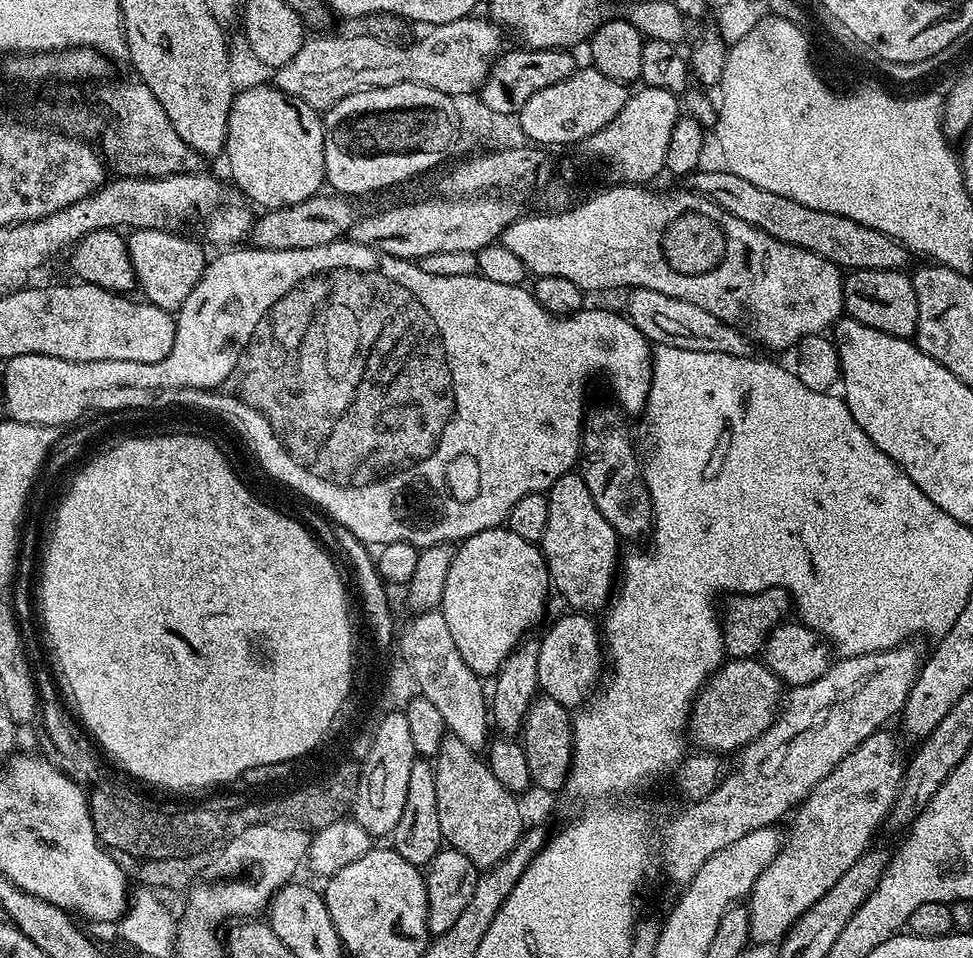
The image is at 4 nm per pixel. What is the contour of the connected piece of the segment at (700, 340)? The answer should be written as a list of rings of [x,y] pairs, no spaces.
[[[632,288],[627,296],[628,321],[653,345],[678,346],[678,350],[702,350],[702,354],[753,355],[753,341],[739,328],[722,322],[722,318],[714,318],[710,310],[702,310],[702,306],[694,306],[694,302],[670,298],[670,294],[658,294],[658,290],[645,288]]]

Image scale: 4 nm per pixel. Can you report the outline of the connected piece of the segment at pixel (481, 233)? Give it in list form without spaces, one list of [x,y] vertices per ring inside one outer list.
[[[500,194],[439,199],[390,208],[386,212],[376,212],[373,216],[361,215],[356,225],[348,231],[347,239],[358,246],[390,254],[399,260],[418,262],[426,258],[426,254],[457,250],[476,253],[482,250],[482,246],[497,243],[506,226],[518,218],[518,211],[508,201],[511,199]]]

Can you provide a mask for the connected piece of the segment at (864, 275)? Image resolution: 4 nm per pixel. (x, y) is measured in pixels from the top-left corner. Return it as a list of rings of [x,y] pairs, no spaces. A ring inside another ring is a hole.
[[[857,268],[844,276],[844,312],[859,324],[870,326],[882,334],[915,337],[918,326],[918,298],[914,294],[912,277],[904,270],[866,270]]]

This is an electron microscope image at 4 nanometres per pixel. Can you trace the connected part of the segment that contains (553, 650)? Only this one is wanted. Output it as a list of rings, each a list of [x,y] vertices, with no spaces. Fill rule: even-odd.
[[[575,610],[560,616],[548,628],[545,636],[539,637],[538,682],[539,691],[554,698],[563,708],[575,710],[589,699],[590,693],[597,687],[606,664],[606,652],[602,647],[602,632],[591,615]]]

